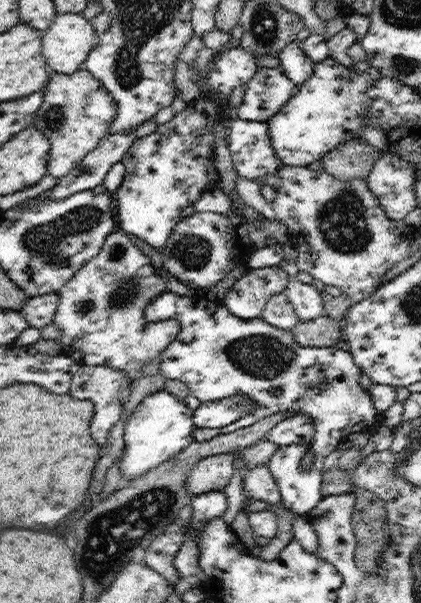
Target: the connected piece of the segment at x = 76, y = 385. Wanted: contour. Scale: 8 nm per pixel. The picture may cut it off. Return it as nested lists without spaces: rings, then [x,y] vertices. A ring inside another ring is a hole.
[[[81,365],[71,378],[71,395],[75,399],[87,399],[95,405],[95,415],[91,423],[91,435],[93,439],[103,445],[107,445],[109,431],[121,419],[123,414],[123,404],[128,401],[131,393],[131,379],[126,376],[124,371],[109,367],[108,365]]]

